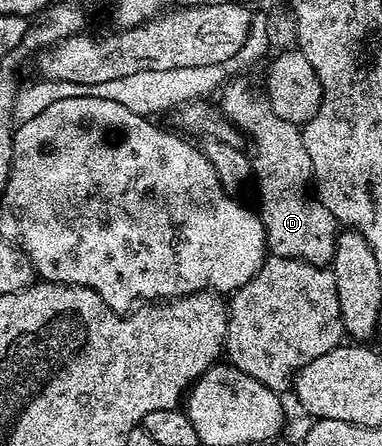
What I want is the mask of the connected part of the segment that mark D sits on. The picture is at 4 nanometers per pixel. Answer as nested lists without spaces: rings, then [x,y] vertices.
[[[240,81],[229,82],[223,88],[222,110],[247,138],[248,135],[252,138],[254,154],[250,159],[250,171],[254,176],[254,191],[256,187],[256,195],[260,198],[258,214],[269,252],[287,259],[301,259],[315,267],[331,264],[338,224],[330,209],[326,209],[314,194],[310,153],[306,153],[301,128],[290,121],[282,121],[261,92],[259,95],[236,82]]]

